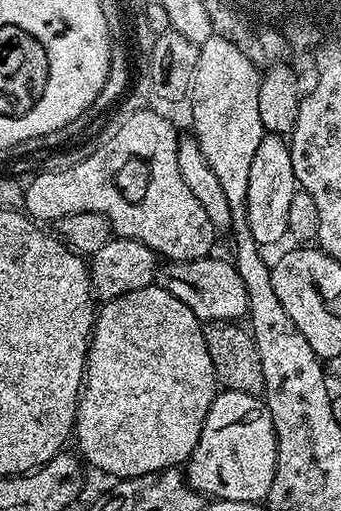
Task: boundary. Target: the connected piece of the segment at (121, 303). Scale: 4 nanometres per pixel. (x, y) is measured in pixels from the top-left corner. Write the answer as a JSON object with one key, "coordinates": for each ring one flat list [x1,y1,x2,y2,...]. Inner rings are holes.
{"coordinates":[[152,284,145,288,137,288,137,292,125,292,116,298,108,298,98,307,95,316,95,328,91,332,91,346,87,349,87,368,83,388,79,395,79,407,77,408,73,431,74,441,79,441,80,451,78,450,78,453,85,459,88,467,96,466,97,469,112,474,112,479,115,480,157,474,160,470,182,467,191,457,193,448,197,448,197,440,201,436,203,421,213,404,216,393,215,369,213,368,213,360,209,360,209,348,205,344,201,321,185,304,177,300,176,296,171,296,159,285]]}

